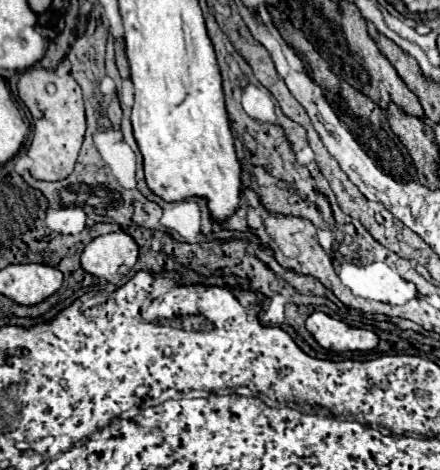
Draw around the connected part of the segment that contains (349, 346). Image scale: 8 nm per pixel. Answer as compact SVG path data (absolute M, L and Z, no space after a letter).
M324 312L310 314L306 320L306 330L314 336L318 346L332 352L370 352L378 346L378 336L374 332L350 328Z

